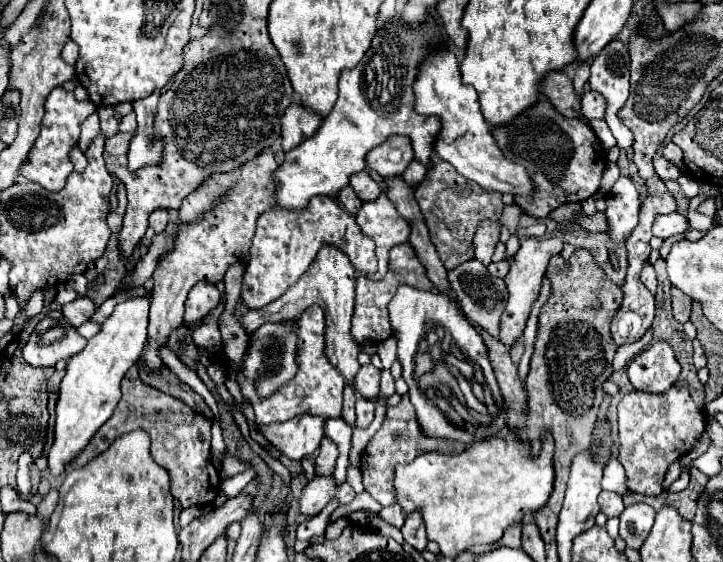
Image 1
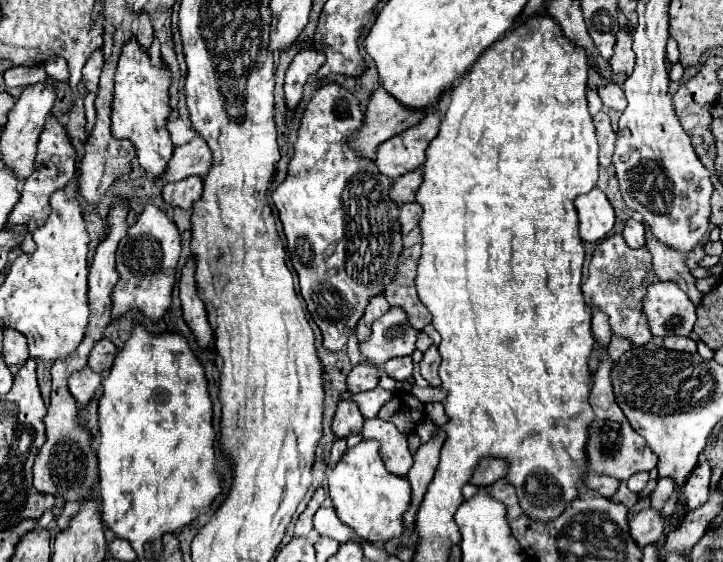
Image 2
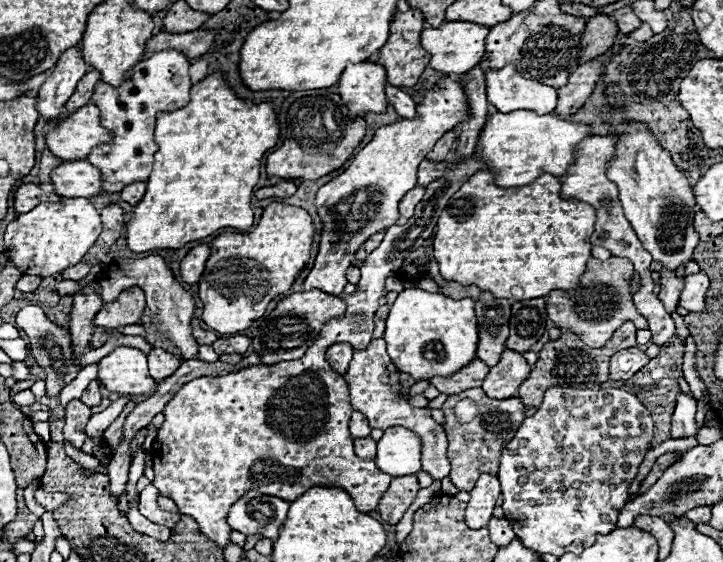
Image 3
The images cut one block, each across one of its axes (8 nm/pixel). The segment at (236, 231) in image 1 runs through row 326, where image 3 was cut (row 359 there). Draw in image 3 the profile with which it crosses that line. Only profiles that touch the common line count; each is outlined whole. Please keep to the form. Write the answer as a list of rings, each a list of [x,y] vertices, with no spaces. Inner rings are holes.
[[[154,348],[148,354],[148,366],[150,366],[150,376],[156,382],[162,382],[162,378],[168,378],[170,374],[174,374],[174,370],[180,366],[180,360],[162,348]]]

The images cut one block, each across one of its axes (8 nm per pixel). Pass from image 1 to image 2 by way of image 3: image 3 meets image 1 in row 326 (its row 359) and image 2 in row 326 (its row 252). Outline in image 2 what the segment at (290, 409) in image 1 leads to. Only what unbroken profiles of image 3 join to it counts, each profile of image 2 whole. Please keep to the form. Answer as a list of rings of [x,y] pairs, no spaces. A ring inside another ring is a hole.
[[[390,308],[384,316],[374,320],[370,330],[370,336],[366,342],[358,342],[358,348],[362,358],[374,366],[382,366],[396,356],[408,356],[416,348],[418,332],[410,328],[402,308]]]

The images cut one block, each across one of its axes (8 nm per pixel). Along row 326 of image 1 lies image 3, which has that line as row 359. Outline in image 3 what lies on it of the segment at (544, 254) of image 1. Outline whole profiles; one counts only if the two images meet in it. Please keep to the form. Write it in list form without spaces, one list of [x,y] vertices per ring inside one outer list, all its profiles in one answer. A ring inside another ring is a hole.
[[[504,350],[500,362],[490,368],[490,374],[486,376],[482,388],[488,398],[494,400],[506,400],[516,396],[518,386],[528,378],[532,366],[526,364],[520,352]]]

